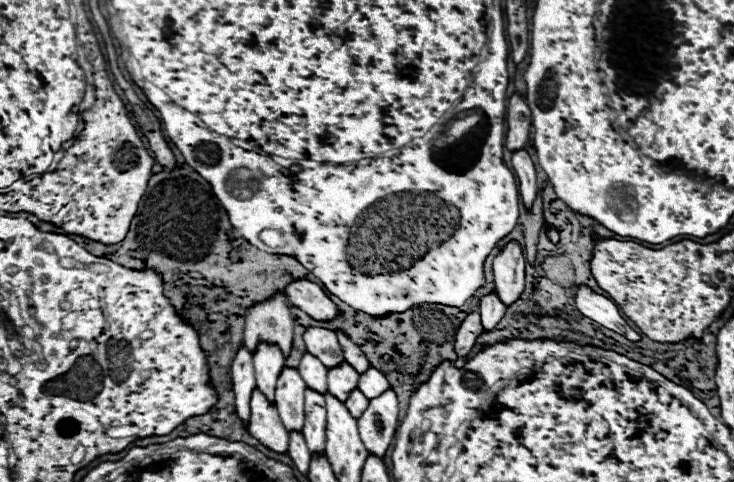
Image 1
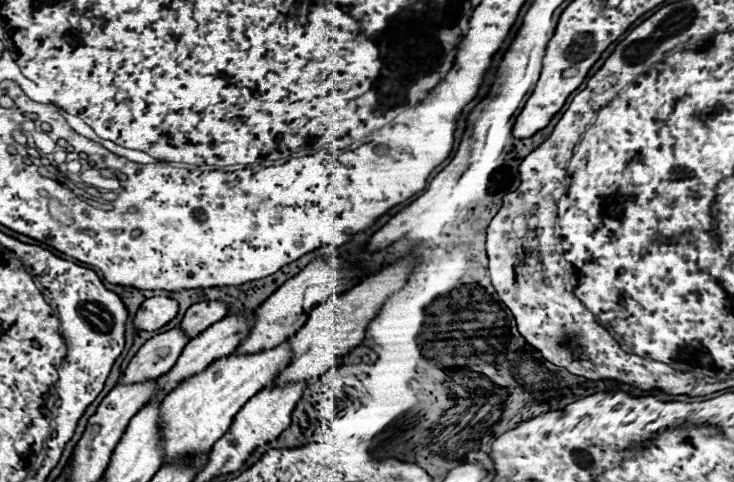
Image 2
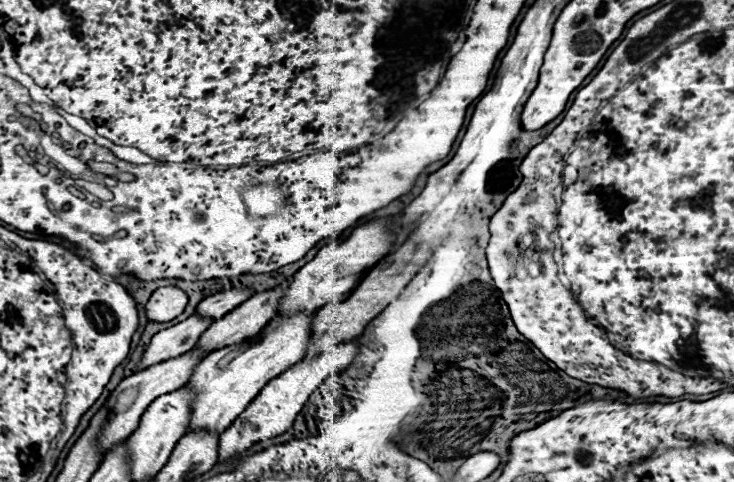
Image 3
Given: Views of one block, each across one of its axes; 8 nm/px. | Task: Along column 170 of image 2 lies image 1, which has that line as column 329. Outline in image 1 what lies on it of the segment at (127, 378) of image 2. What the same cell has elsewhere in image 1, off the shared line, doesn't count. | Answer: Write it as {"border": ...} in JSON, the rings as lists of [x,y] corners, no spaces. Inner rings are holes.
{"border":[[[308,326],[304,332],[304,344],[306,344],[306,350],[312,352],[312,356],[316,356],[326,368],[332,368],[344,360],[338,338],[328,328]]]}

